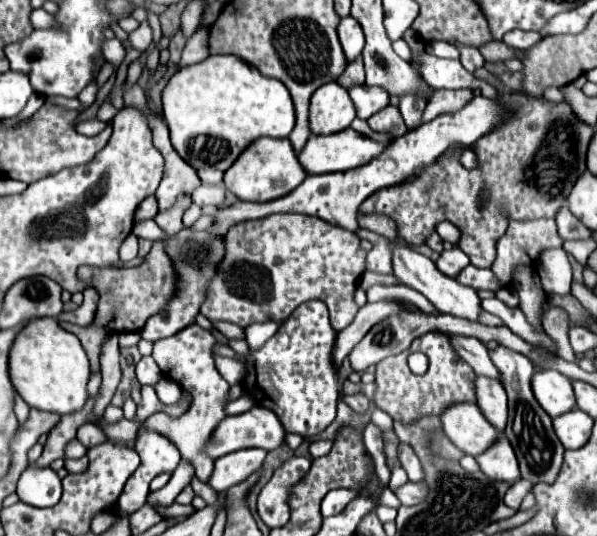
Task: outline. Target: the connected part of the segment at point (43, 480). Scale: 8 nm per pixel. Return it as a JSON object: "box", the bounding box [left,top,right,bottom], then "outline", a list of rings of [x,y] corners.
{"box":[17,467,61,507],"outline":[[[27,467],[17,481],[17,495],[33,507],[53,507],[61,499],[61,479],[51,467]]]}

